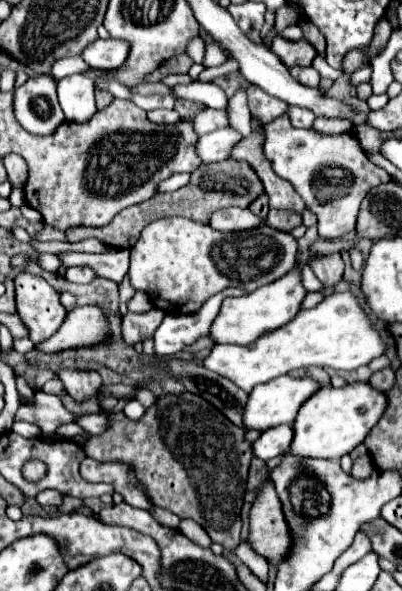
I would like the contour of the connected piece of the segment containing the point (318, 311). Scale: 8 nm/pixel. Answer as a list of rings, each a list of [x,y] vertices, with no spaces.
[[[341,292],[327,296],[321,304],[317,304],[311,310],[299,312],[285,326],[263,334],[247,346],[213,346],[213,350],[203,358],[203,366],[207,370],[217,372],[223,378],[229,378],[243,392],[251,392],[255,384],[269,382],[297,368],[331,366],[335,370],[355,370],[359,366],[369,364],[383,352],[385,346],[377,330],[373,330],[367,322],[367,316],[359,306],[359,300],[351,292]]]

